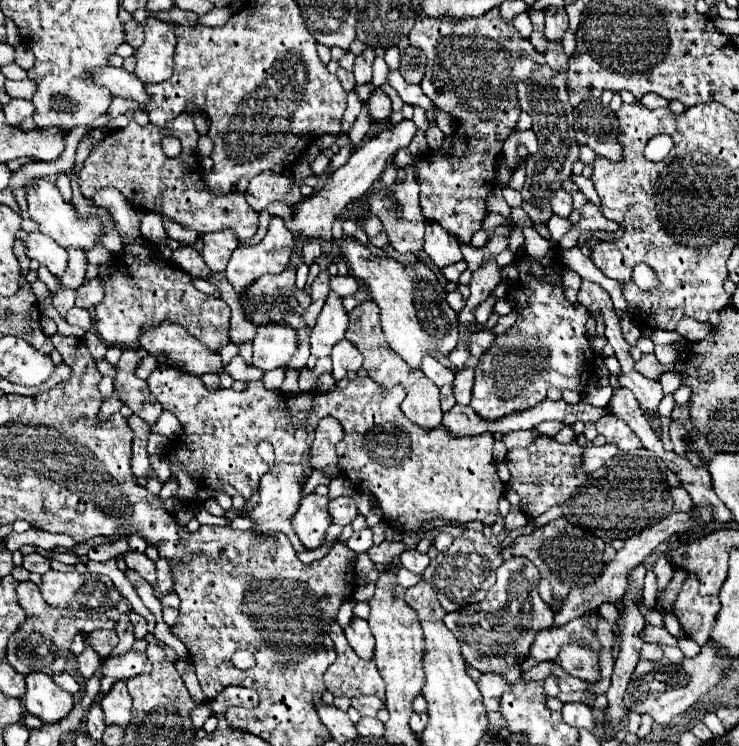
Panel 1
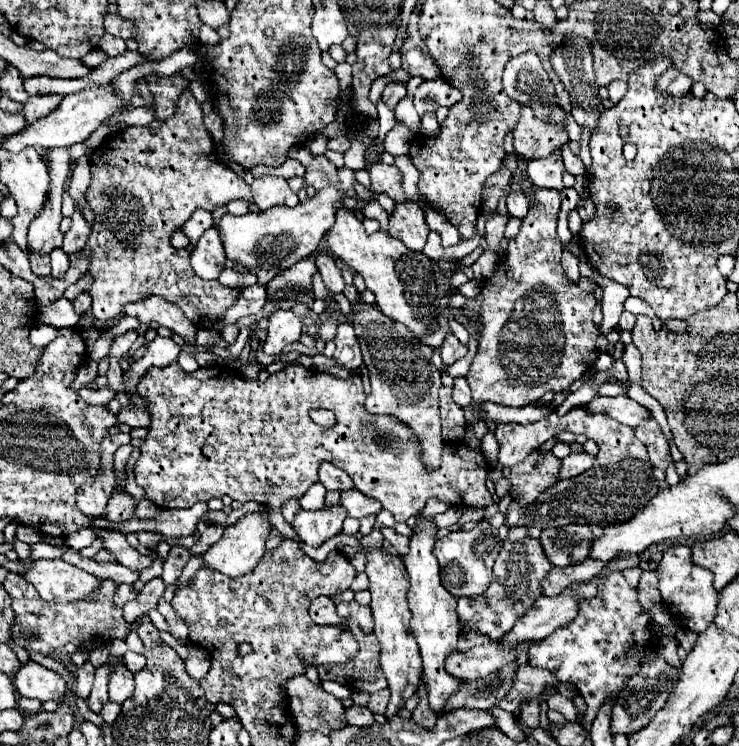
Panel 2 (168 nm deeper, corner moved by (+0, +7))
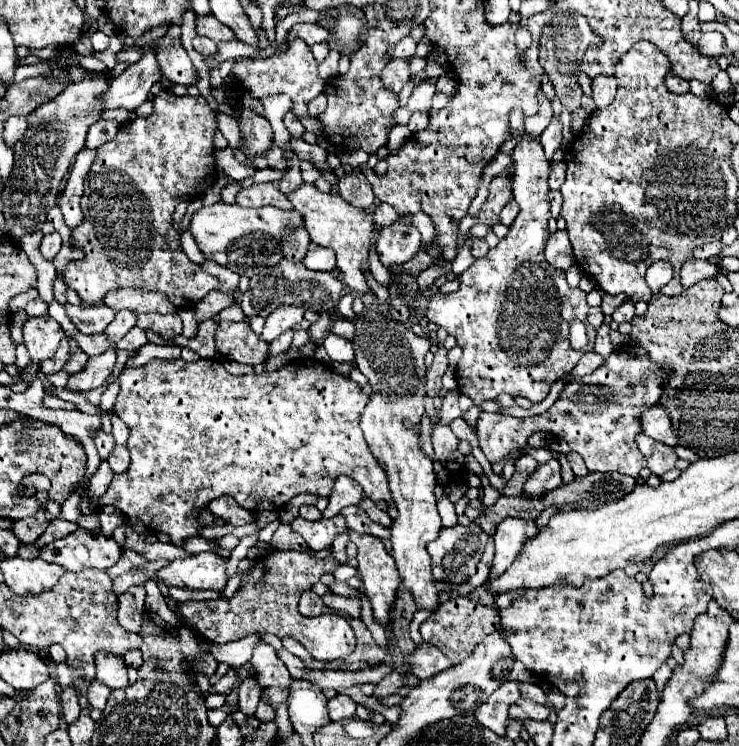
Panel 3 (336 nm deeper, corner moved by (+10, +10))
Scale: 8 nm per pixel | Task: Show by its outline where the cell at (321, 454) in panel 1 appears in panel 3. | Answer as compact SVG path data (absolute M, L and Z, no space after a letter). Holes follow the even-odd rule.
M339 477L335 481L335 487L333 487L331 495L329 495L329 505L323 511L323 517L333 517L343 507L359 505L361 499L363 499L363 489L351 477Z

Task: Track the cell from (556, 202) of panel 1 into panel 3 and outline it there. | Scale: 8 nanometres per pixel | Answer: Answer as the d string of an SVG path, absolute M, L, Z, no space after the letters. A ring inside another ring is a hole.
M553 117L551 123L547 125L547 129L541 133L541 145L543 145L545 155L547 155L549 161L551 161L553 153L559 149L561 139L563 139L563 125L561 125L561 119L559 119L559 117Z

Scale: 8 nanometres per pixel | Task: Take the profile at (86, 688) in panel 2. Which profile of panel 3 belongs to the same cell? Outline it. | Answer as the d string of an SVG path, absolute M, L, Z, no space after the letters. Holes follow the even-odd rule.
M73 687L65 689L61 695L59 695L59 701L61 701L61 721L65 725L71 725L73 721L77 721L79 717L79 697L75 693Z

